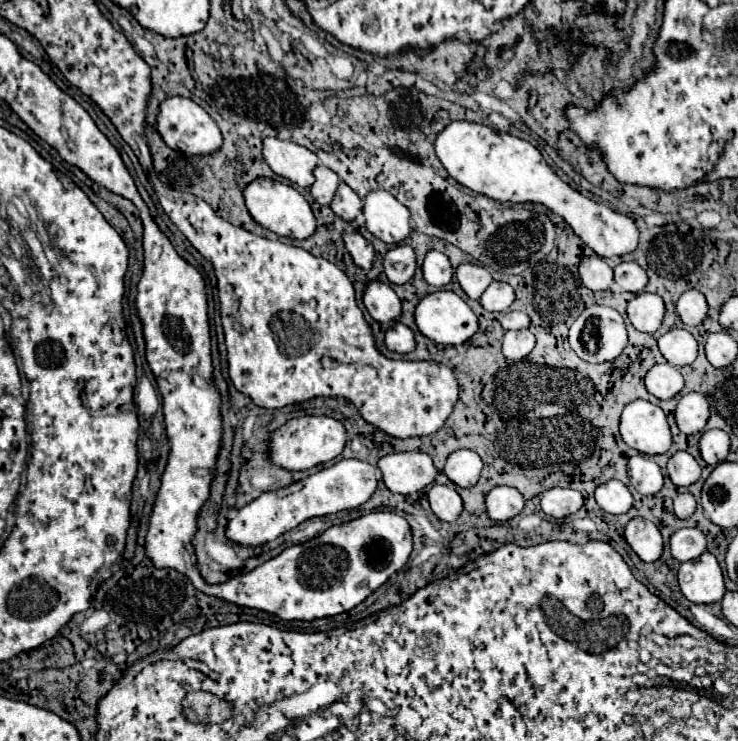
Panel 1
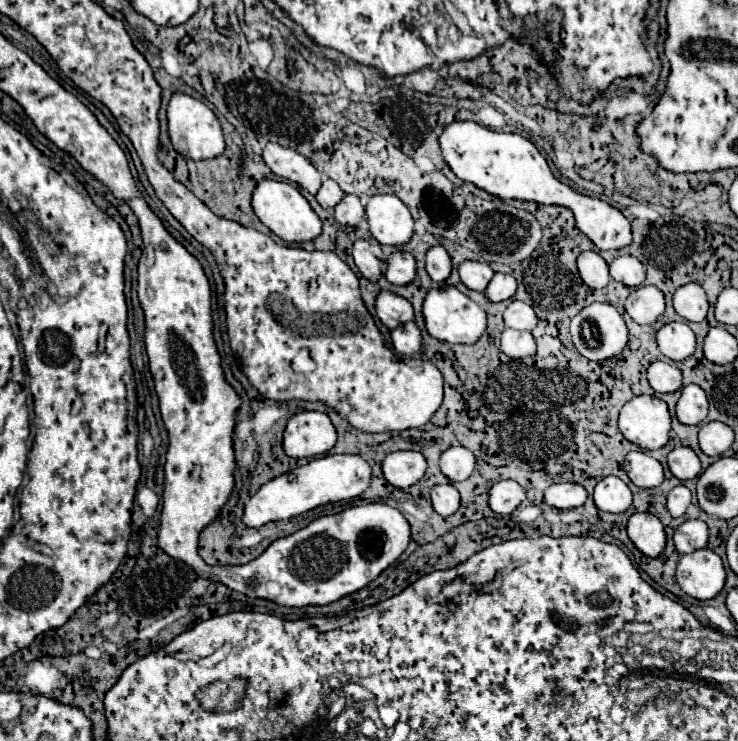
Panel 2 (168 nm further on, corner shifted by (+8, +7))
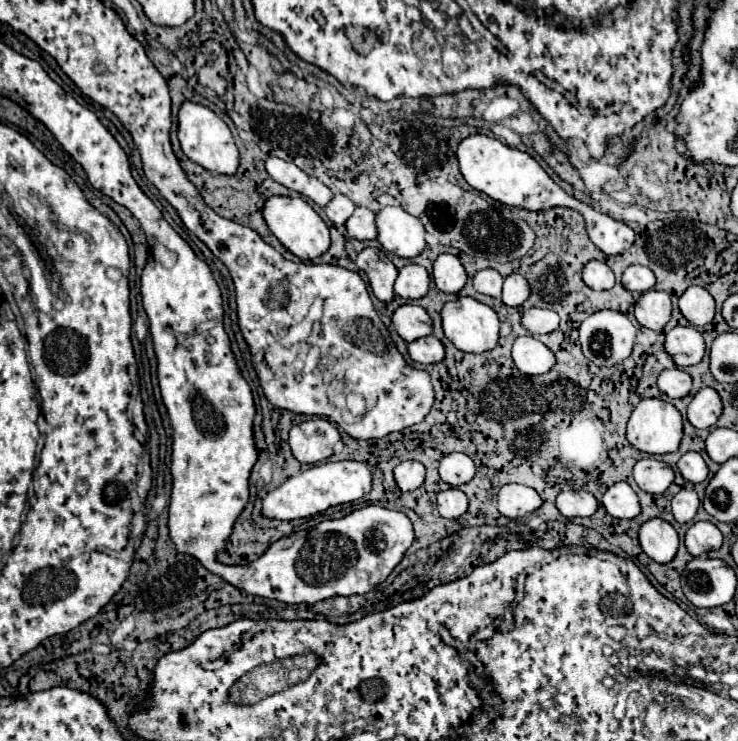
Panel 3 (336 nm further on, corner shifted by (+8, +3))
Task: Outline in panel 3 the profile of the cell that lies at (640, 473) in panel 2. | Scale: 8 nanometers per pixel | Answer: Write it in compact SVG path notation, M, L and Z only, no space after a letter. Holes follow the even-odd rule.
M643 458L635 464L633 468L633 476L637 486L643 492L651 492L651 494L663 494L675 480L675 470L671 466L667 466L661 460L655 458Z

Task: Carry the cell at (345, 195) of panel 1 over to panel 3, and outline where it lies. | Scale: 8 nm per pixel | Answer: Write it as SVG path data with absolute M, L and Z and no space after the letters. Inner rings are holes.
M355 208L353 216L345 224L347 234L355 240L375 240L377 238L377 226L375 226L375 214L367 208Z

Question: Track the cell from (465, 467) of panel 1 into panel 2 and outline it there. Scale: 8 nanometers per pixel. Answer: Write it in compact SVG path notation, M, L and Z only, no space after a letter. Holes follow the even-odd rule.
M451 446L451 448L447 448L441 454L439 466L441 466L441 472L451 482L455 482L455 480L467 480L471 476L471 472L473 472L475 456L465 446Z

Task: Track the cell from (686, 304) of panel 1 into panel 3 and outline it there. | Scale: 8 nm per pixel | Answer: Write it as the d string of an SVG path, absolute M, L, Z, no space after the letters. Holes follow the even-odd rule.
M691 286L687 288L687 292L683 292L679 300L679 310L691 326L705 326L715 316L715 300L705 288Z

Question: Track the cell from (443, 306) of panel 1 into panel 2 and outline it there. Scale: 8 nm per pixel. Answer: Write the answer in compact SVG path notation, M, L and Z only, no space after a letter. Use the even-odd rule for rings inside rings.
M455 286L431 288L423 300L423 318L427 332L443 342L451 344L473 344L485 332L485 312L465 294L461 294Z

